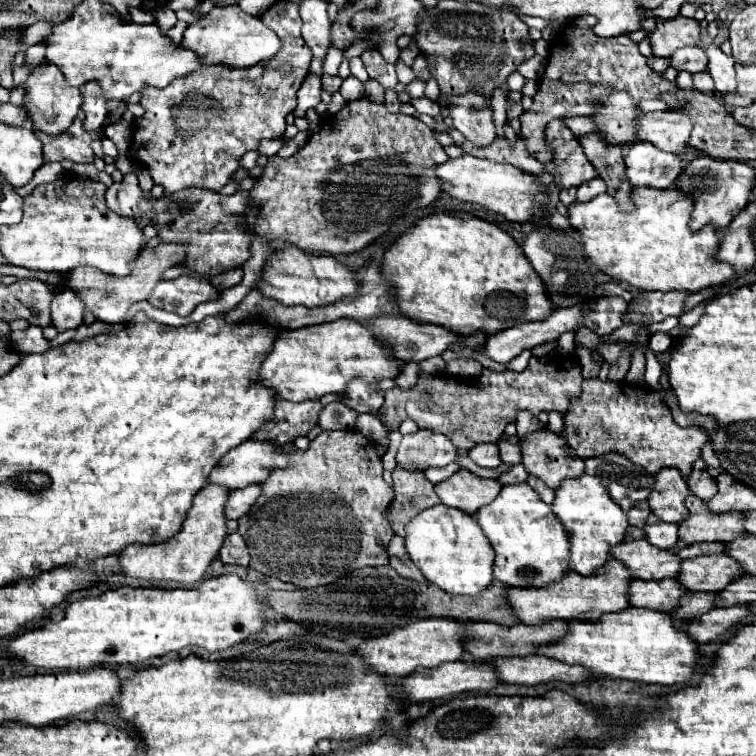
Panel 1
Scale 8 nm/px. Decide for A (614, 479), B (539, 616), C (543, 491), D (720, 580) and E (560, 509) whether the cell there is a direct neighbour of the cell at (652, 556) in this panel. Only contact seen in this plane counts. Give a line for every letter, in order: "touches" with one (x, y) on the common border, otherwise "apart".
A: apart
B: touches (623, 565)
C: apart
D: touches (679, 568)
E: touches (612, 547)

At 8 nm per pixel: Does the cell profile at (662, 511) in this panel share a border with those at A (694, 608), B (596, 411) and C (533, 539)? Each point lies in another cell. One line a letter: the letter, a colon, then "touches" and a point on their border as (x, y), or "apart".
A: apart
B: touches (674, 468)
C: apart

